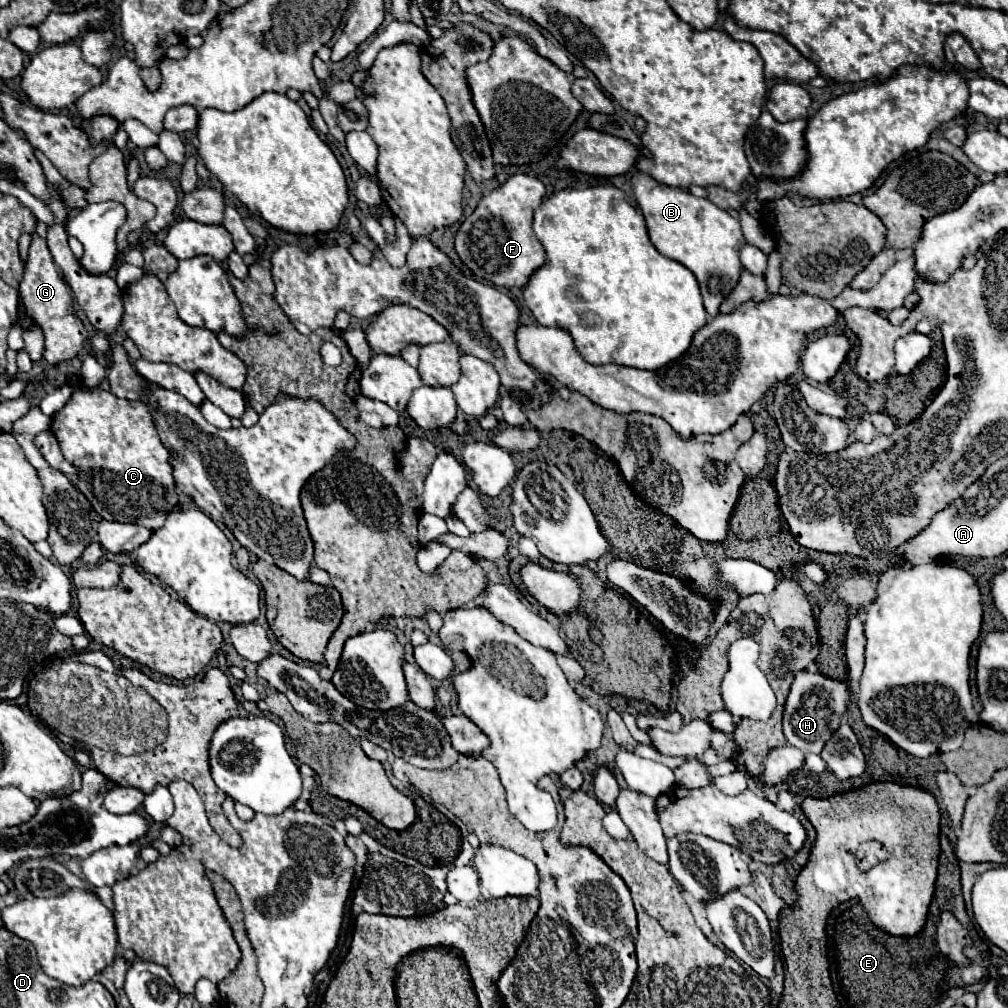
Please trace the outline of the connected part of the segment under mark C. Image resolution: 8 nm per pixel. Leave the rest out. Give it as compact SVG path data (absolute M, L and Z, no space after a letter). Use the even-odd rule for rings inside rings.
M82 387L74 391L62 411L52 417L50 431L56 435L66 461L78 469L76 489L90 501L102 519L136 523L150 531L156 531L164 525L166 515L178 503L178 493L172 475L174 469L170 463L170 449L158 437L148 403L120 399L102 387Z

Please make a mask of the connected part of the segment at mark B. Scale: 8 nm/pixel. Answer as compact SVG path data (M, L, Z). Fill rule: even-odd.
M636 171L632 175L632 189L644 213L650 241L662 255L686 265L694 273L694 277L700 281L704 307L710 317L716 317L720 305L732 293L742 273L738 253L744 243L744 235L738 219L708 199L658 183L644 171Z

